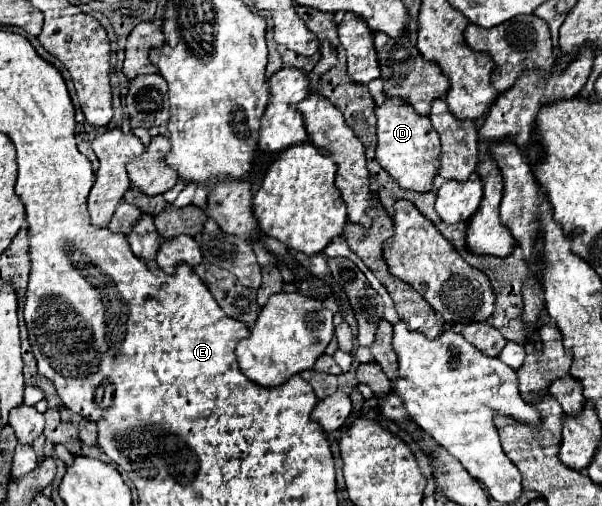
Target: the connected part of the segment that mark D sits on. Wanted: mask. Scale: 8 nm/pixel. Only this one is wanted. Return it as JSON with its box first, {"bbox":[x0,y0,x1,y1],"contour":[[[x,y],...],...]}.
{"bbox":[375,98,439,192],"contour":[[[387,98],[375,108],[377,114],[377,162],[405,190],[431,192],[433,178],[439,174],[439,136],[427,116],[417,116],[411,104],[399,98]]]}

